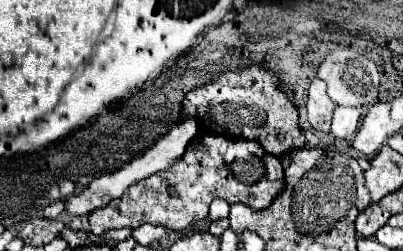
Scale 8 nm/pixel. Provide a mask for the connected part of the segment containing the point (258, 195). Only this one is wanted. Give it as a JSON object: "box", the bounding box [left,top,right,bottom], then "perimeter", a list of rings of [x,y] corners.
{"box":[88,132,284,234],"perimeter":[[[210,132],[198,134],[186,146],[186,152],[162,172],[156,172],[136,184],[132,184],[122,198],[110,200],[104,208],[98,208],[88,214],[90,232],[102,234],[108,228],[132,226],[138,228],[144,222],[162,224],[172,230],[184,230],[192,222],[204,220],[208,216],[208,206],[214,198],[222,198],[228,204],[246,204],[252,210],[264,210],[282,194],[284,166],[272,154],[262,154],[262,166],[266,166],[266,174],[258,178],[258,182],[238,182],[234,174],[230,174],[230,166],[226,166],[226,146],[230,146],[230,138],[216,136]]]}

